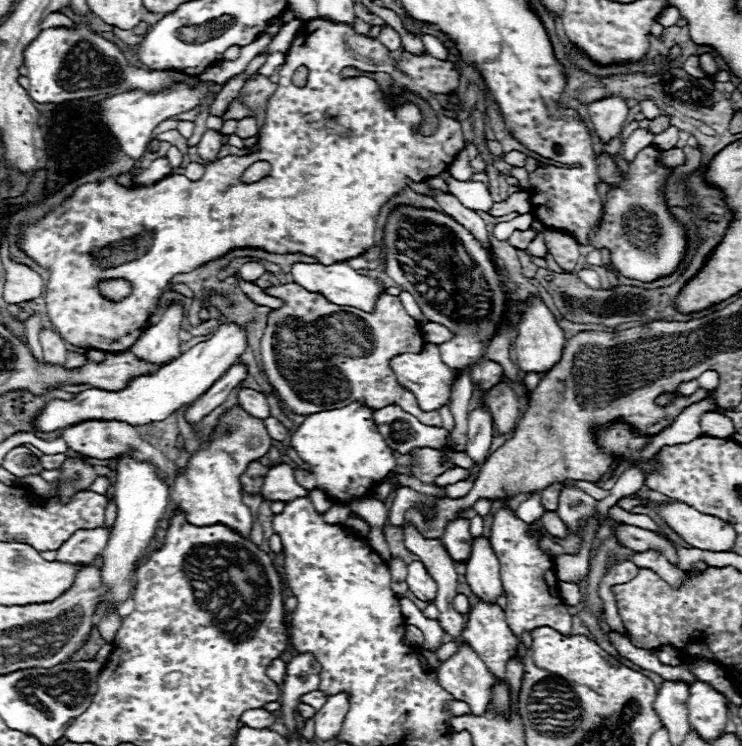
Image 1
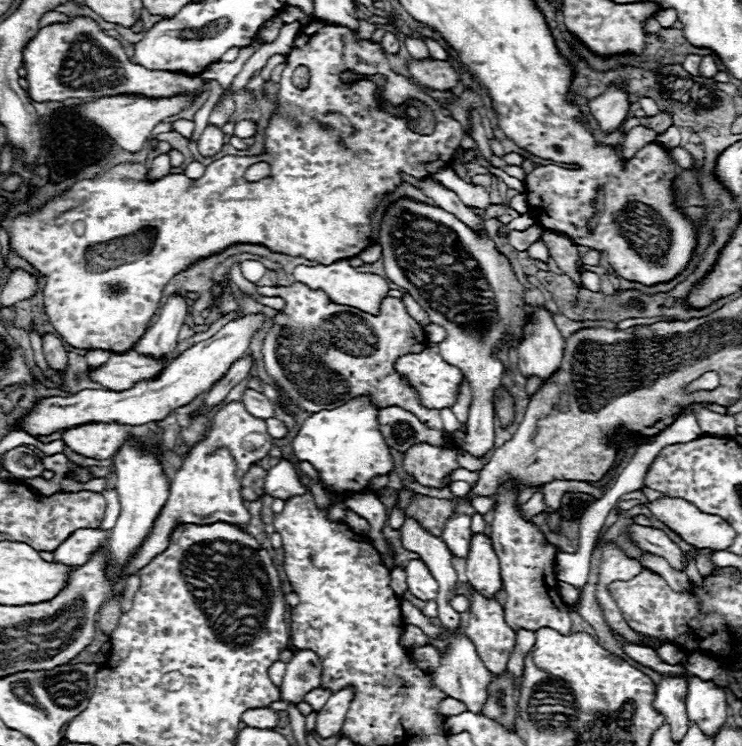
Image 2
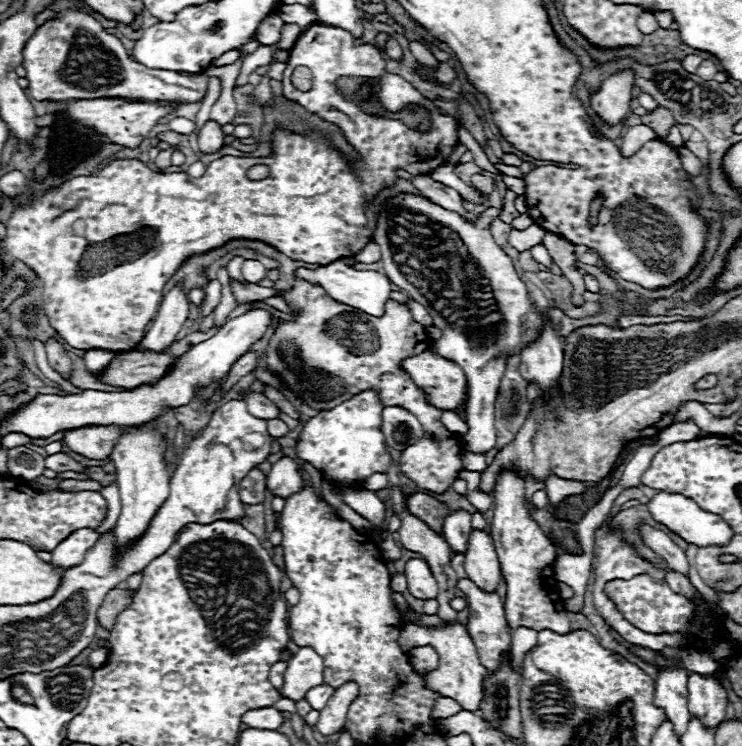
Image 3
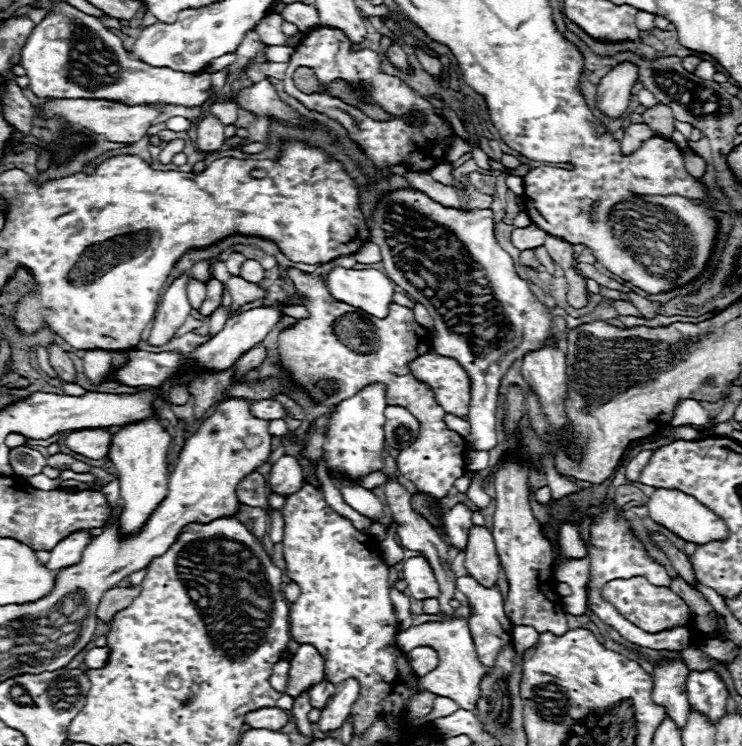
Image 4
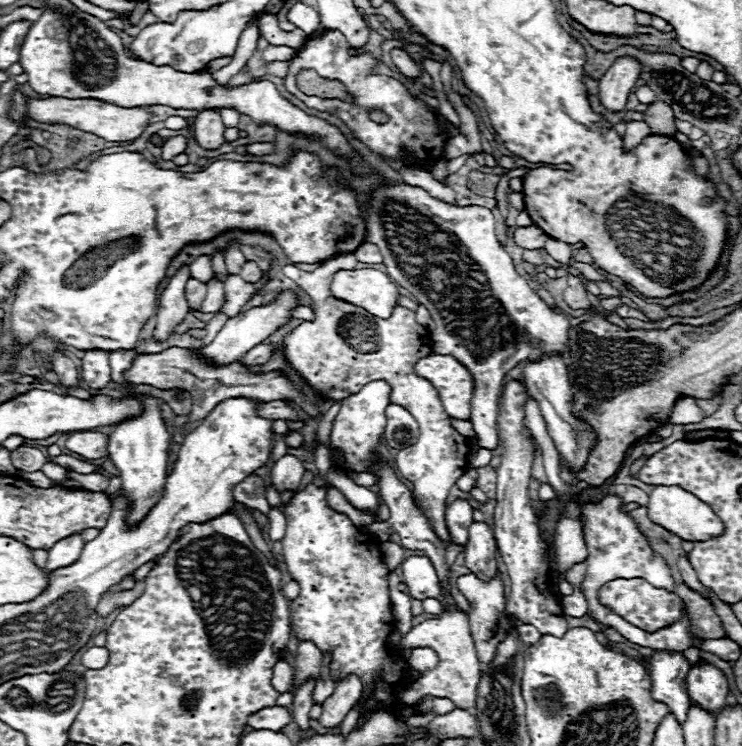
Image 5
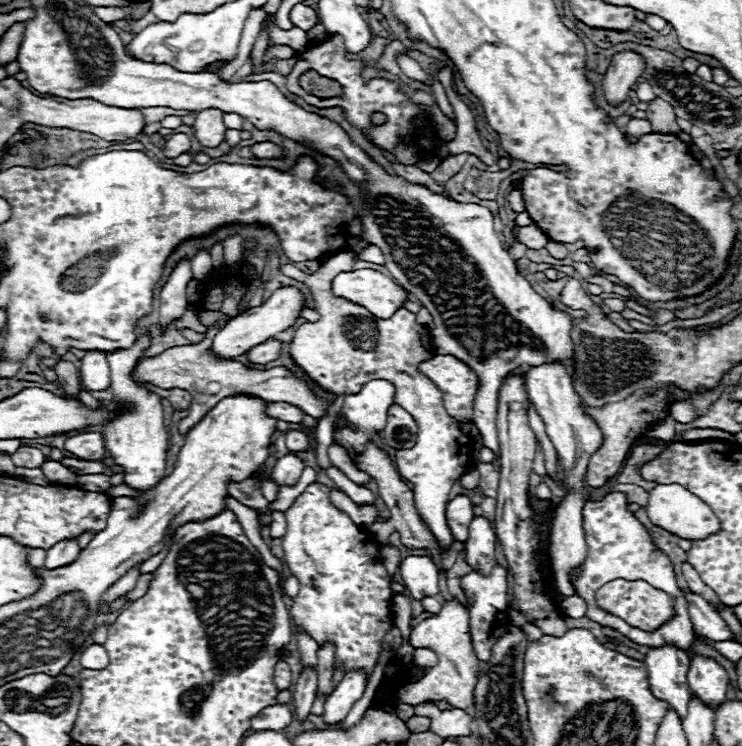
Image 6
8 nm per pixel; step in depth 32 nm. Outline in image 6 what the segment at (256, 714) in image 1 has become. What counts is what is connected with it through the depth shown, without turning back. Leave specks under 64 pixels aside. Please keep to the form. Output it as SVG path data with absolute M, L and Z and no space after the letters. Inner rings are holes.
M276 704L276 706L268 706L264 708L258 716L254 716L250 720L250 726L254 730L284 730L288 724L292 722L292 712L288 706Z

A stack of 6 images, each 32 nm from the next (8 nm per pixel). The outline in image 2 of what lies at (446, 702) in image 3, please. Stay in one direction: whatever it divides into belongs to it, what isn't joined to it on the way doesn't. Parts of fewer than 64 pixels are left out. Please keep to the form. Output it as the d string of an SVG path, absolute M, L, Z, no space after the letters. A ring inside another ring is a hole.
M448 698L448 700L442 700L440 702L440 712L442 714L448 714L448 716L452 716L452 714L462 714L462 712L466 712L468 708L462 704L462 702L458 702L458 700L454 700L454 698Z

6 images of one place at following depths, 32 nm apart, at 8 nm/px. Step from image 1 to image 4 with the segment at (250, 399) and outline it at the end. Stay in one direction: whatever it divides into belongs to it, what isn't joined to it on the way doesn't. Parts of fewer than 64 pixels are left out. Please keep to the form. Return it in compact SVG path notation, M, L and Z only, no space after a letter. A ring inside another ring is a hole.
M250 400L250 410L254 416L264 418L264 420L276 420L276 418L286 416L284 408L274 400Z

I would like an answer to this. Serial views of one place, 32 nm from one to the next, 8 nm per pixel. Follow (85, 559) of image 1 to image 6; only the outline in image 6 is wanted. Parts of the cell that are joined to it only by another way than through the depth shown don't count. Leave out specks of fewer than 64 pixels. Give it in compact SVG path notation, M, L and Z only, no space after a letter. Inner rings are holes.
M62 540L46 550L46 568L60 568L62 564L72 564L80 556L80 542L74 540Z

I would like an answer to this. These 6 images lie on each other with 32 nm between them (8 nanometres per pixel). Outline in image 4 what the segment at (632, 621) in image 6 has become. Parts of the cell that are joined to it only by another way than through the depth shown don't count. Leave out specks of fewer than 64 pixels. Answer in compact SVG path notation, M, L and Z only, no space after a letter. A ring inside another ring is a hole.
M644 576L610 582L602 588L602 596L608 602L612 602L614 608L626 620L630 620L634 626L642 628L644 632L662 632L666 628L676 628L676 626L688 626L690 630L694 628L692 618L690 618L690 606L678 594L674 594L670 588L654 586Z

